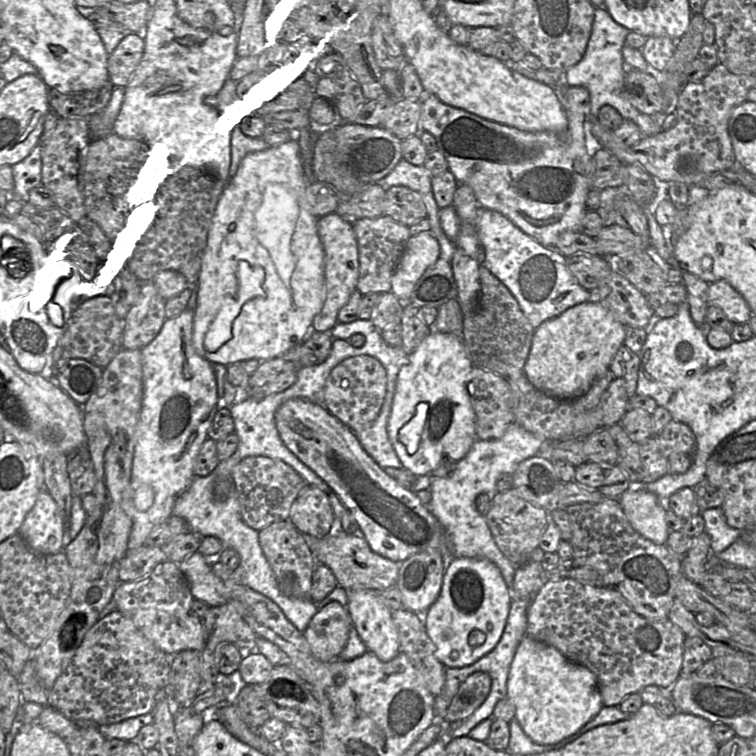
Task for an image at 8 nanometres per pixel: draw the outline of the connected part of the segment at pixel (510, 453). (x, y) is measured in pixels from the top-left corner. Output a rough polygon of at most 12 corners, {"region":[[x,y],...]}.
{"region":[[512,423],[432,477],[429,505],[454,557],[487,559],[511,590],[517,566],[475,504],[545,441]]}

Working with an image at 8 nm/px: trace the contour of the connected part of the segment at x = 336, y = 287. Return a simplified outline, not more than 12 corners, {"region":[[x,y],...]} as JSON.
{"region":[[317,218],[325,299],[314,331],[338,323],[356,290],[359,263],[350,223]]}

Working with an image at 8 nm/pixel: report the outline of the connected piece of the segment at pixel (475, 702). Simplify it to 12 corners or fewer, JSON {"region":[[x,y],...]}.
{"region":[[488,673],[461,683],[444,723],[464,721],[491,689]]}

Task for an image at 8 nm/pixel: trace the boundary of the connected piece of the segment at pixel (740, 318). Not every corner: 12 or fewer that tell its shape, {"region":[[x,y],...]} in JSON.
{"region":[[725,280],[711,283],[708,306],[734,324],[752,316],[744,297]]}

